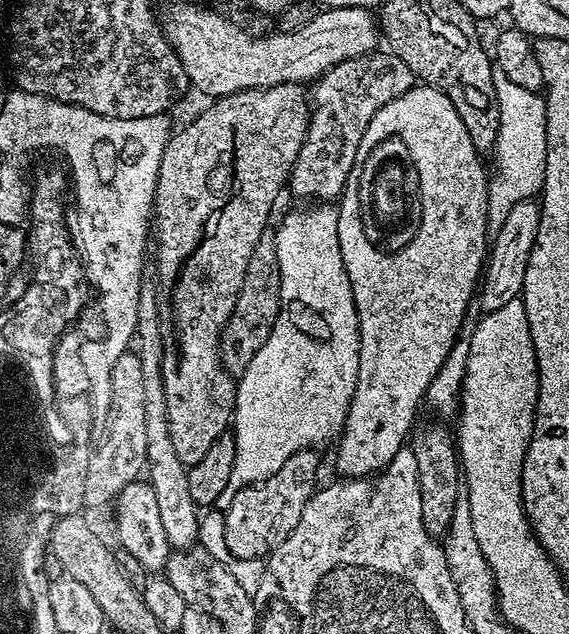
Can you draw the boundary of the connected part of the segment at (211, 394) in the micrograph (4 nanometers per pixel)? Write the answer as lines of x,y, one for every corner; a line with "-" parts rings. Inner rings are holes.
299,82
267,86
261,90
239,90
224,98
224,106
240,106
240,110
236,110
236,118
240,118
240,122
236,122
236,178
240,178
240,190
236,190
232,206
224,210
224,218
220,218
216,234
212,234
212,238
208,238
208,242
196,250
196,258
188,262
188,270
184,270
184,278
180,278
180,290
176,290
176,310
180,310
180,342
184,342
184,358
180,358
180,366
176,366
176,378
172,378
172,382
164,387
170,440
173,441
178,460
182,460
187,467
198,464
198,460
206,456
210,444
214,444
214,440
218,440
218,436
225,434
233,425
236,382
220,363
220,337
234,312
234,304
250,264
250,252
254,252
254,244
258,244
260,237
269,229
268,217
276,206
276,197
292,177
292,169
308,131
310,113
305,87

